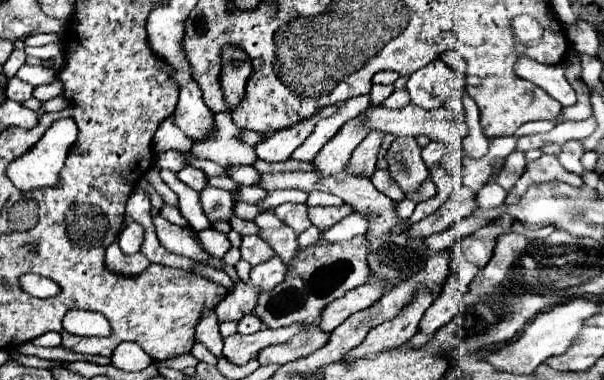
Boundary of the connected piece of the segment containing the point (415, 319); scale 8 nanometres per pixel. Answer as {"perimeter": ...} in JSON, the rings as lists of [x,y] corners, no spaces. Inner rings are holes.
{"perimeter":[[[420,290],[414,296],[414,300],[406,308],[402,308],[402,312],[394,320],[372,328],[368,332],[368,336],[364,338],[364,342],[358,344],[356,348],[352,348],[348,353],[345,362],[350,364],[350,362],[364,358],[368,354],[376,354],[382,350],[392,350],[392,348],[404,346],[418,332],[418,324],[424,316],[426,308],[434,302],[434,298],[436,298],[434,294]]]}

